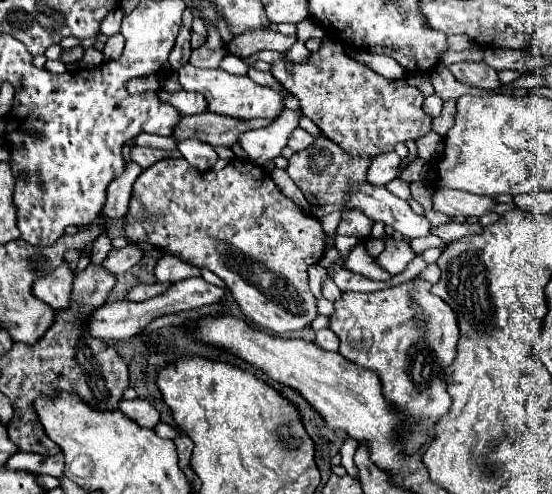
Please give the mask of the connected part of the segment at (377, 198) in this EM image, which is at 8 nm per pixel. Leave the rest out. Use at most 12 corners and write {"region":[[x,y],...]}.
{"region":[[352,186],[344,205],[311,206],[321,218],[345,208],[362,210],[404,238],[430,234],[426,216],[386,186]]}

